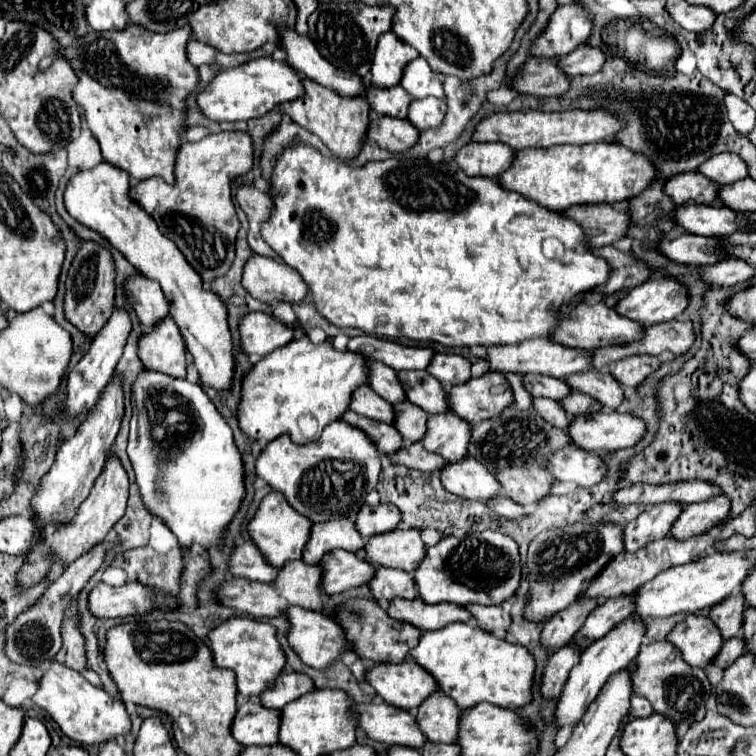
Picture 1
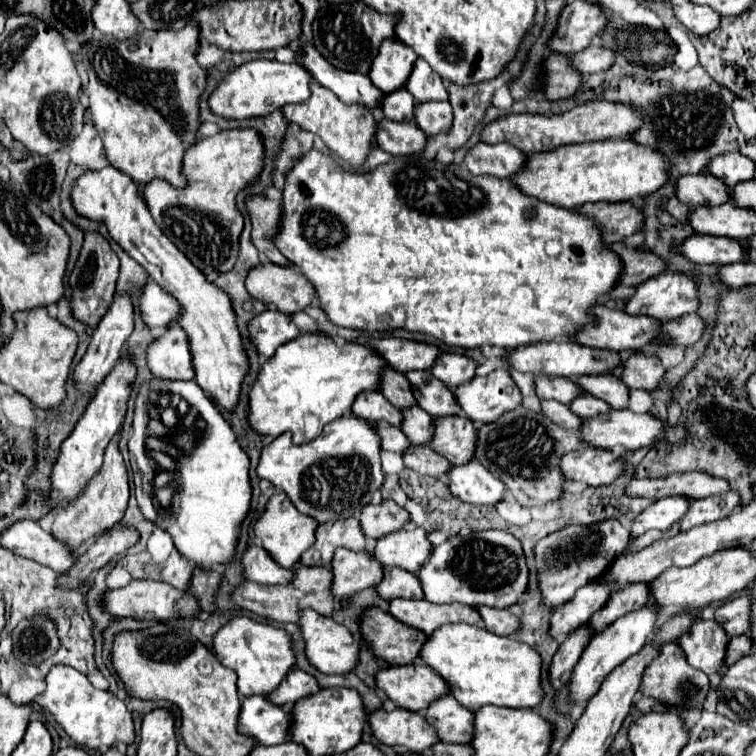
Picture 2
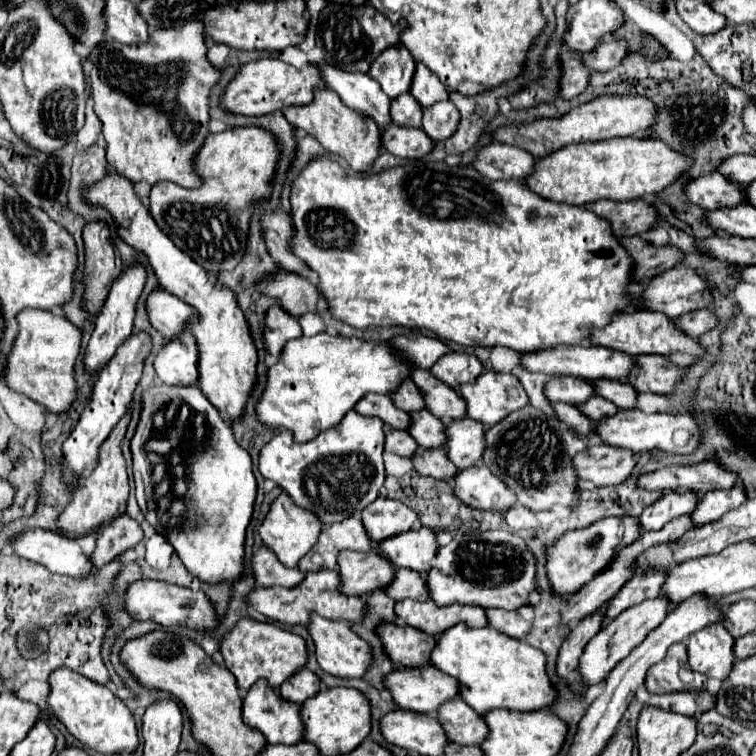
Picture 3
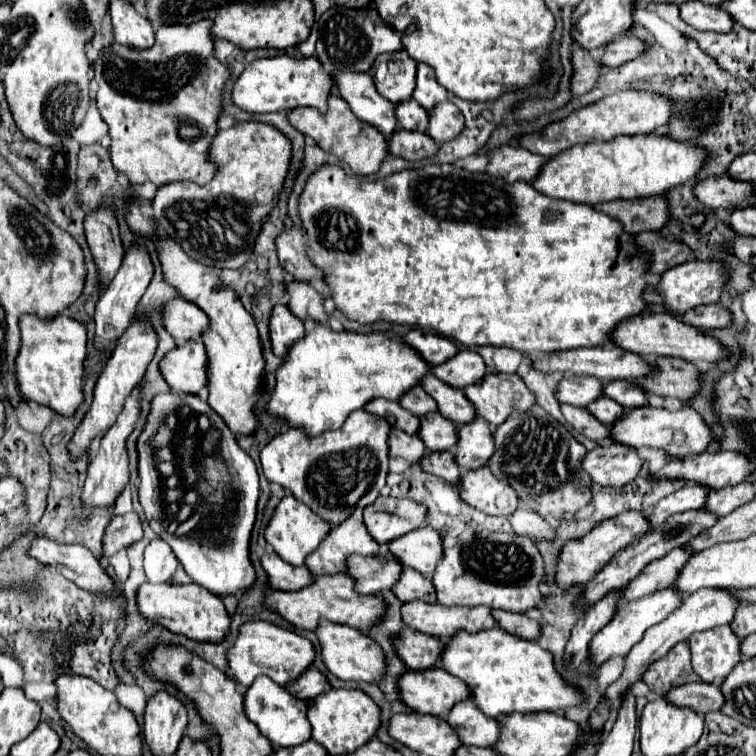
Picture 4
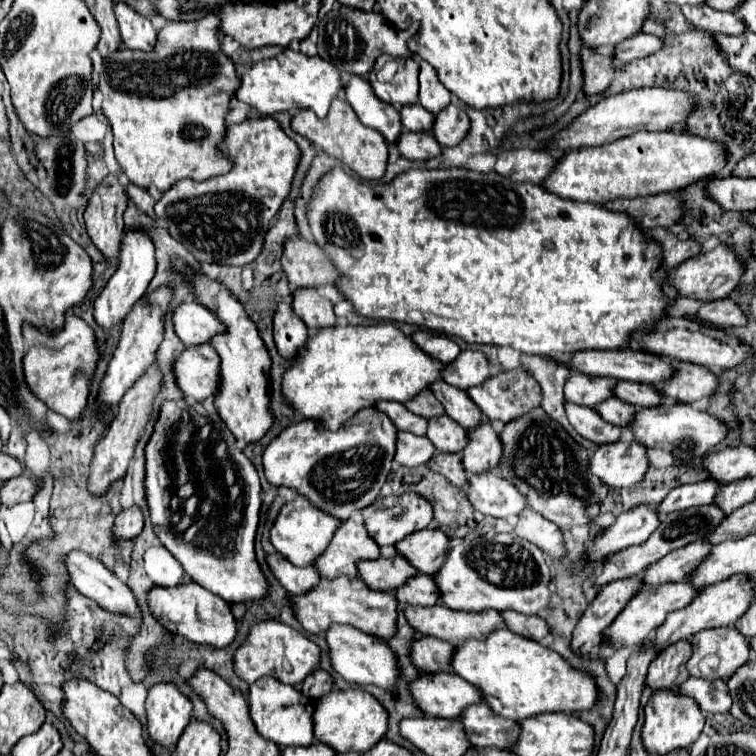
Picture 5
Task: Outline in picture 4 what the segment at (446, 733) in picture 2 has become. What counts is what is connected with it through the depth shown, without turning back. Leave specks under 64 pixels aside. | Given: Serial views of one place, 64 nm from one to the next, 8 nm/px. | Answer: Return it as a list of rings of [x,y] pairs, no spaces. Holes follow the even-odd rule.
[[[472,700],[460,702],[446,716],[446,720],[458,730],[458,736],[468,746],[496,746],[502,734],[502,726],[494,718],[486,718]]]

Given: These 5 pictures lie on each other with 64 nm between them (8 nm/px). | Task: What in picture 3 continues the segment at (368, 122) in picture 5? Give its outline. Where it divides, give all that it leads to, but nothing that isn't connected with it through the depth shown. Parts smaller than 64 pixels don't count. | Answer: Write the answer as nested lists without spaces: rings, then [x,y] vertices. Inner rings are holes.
[[[326,64],[320,66],[320,70],[326,86],[332,88],[346,106],[350,106],[358,114],[372,118],[382,132],[392,124],[390,98],[382,94],[382,88],[370,74],[344,72]]]

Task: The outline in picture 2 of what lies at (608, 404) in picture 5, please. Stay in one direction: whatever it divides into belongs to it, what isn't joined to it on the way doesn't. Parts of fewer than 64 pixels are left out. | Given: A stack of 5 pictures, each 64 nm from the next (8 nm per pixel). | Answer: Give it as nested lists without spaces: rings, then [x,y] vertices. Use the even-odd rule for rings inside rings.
[[[582,394],[582,398],[576,398],[576,400],[570,404],[570,408],[572,408],[574,414],[578,414],[580,418],[596,418],[598,414],[610,412],[610,406],[608,406],[604,400],[592,396],[592,394]]]

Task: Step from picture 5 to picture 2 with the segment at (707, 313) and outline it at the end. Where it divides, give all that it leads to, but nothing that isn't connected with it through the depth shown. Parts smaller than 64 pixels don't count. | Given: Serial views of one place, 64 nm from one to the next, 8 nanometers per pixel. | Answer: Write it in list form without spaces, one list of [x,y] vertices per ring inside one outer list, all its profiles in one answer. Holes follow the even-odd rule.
[[[686,314],[682,318],[676,318],[672,322],[662,324],[664,332],[670,336],[672,344],[678,346],[692,346],[700,336],[704,334],[706,322],[698,314]]]

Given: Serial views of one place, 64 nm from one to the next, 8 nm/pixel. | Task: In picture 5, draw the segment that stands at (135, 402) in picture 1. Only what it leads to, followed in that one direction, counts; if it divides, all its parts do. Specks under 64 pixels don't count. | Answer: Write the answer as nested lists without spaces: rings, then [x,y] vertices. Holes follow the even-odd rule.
[[[178,400],[178,402],[166,402],[162,406],[160,420],[156,422],[152,440],[146,446],[146,500],[148,500],[148,508],[150,508],[150,518],[152,518],[152,524],[154,524],[154,532],[156,532],[158,540],[162,542],[162,546],[170,550],[170,554],[182,564],[182,568],[186,570],[186,574],[194,582],[198,582],[206,590],[222,596],[228,604],[236,604],[236,602],[258,602],[258,600],[264,600],[268,596],[270,584],[268,584],[268,580],[266,580],[260,564],[256,562],[256,552],[254,552],[254,538],[256,538],[256,530],[258,530],[258,522],[260,522],[260,506],[262,506],[260,492],[262,490],[260,490],[260,480],[258,480],[256,468],[240,452],[240,448],[236,446],[236,438],[230,434],[230,430],[226,428],[226,424],[222,422],[220,416],[208,414],[204,410],[204,406],[198,404],[198,402],[192,402],[190,404],[186,400]]]

